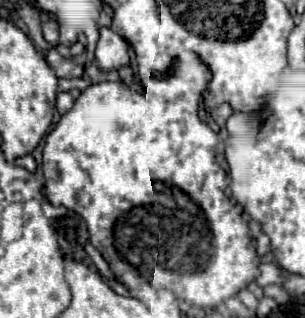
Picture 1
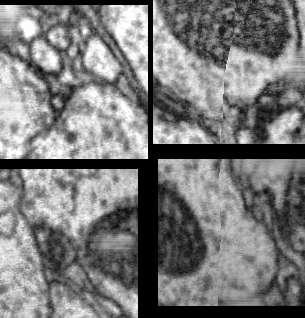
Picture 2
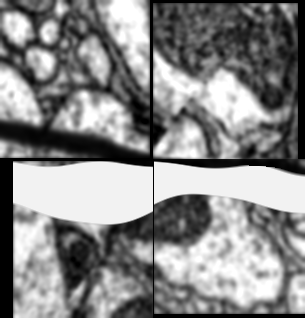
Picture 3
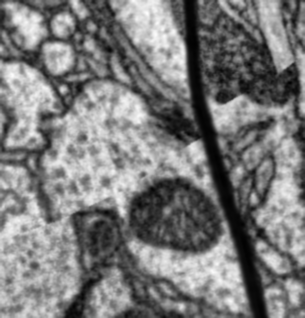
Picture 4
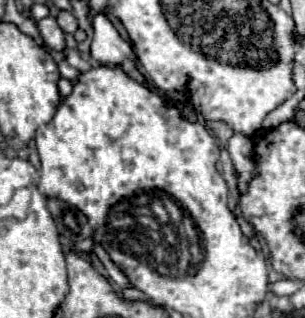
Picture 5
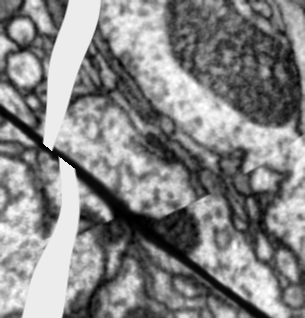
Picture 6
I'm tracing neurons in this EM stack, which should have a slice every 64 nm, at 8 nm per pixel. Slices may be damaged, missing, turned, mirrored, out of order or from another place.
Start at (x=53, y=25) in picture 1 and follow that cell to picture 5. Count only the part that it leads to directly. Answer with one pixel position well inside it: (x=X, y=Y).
(x=55, y=38)

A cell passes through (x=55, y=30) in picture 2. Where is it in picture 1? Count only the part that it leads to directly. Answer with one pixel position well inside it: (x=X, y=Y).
(x=69, y=33)

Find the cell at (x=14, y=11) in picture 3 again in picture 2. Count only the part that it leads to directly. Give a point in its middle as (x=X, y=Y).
(x=27, y=28)

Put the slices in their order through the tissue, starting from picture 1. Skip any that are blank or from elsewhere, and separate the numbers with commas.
1, 5, 2, 3, 4, 6

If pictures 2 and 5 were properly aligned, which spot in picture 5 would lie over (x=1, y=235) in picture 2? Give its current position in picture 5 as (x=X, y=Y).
(x=17, y=213)

